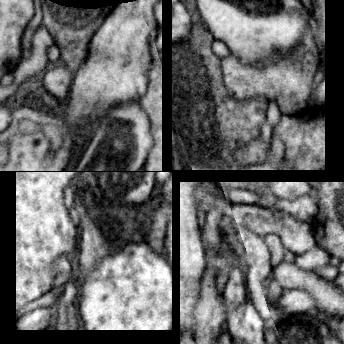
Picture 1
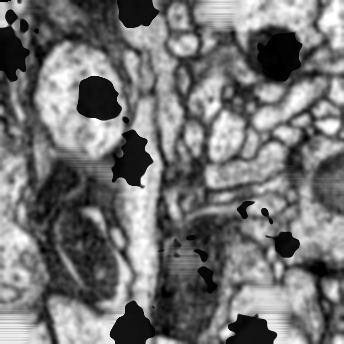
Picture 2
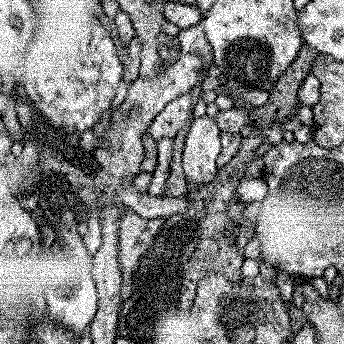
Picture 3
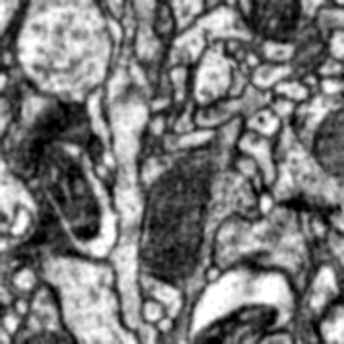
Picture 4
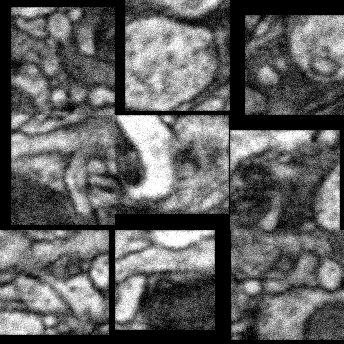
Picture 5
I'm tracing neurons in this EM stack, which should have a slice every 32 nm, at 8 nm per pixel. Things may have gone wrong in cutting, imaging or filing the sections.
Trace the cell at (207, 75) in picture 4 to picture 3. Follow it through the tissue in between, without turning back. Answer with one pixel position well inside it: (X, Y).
(202, 146)

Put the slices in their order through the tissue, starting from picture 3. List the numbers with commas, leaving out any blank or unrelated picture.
3, 5, 4, 1, 2

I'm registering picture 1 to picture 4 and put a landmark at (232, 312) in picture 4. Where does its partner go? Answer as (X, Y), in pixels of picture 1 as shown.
(238, 8)

